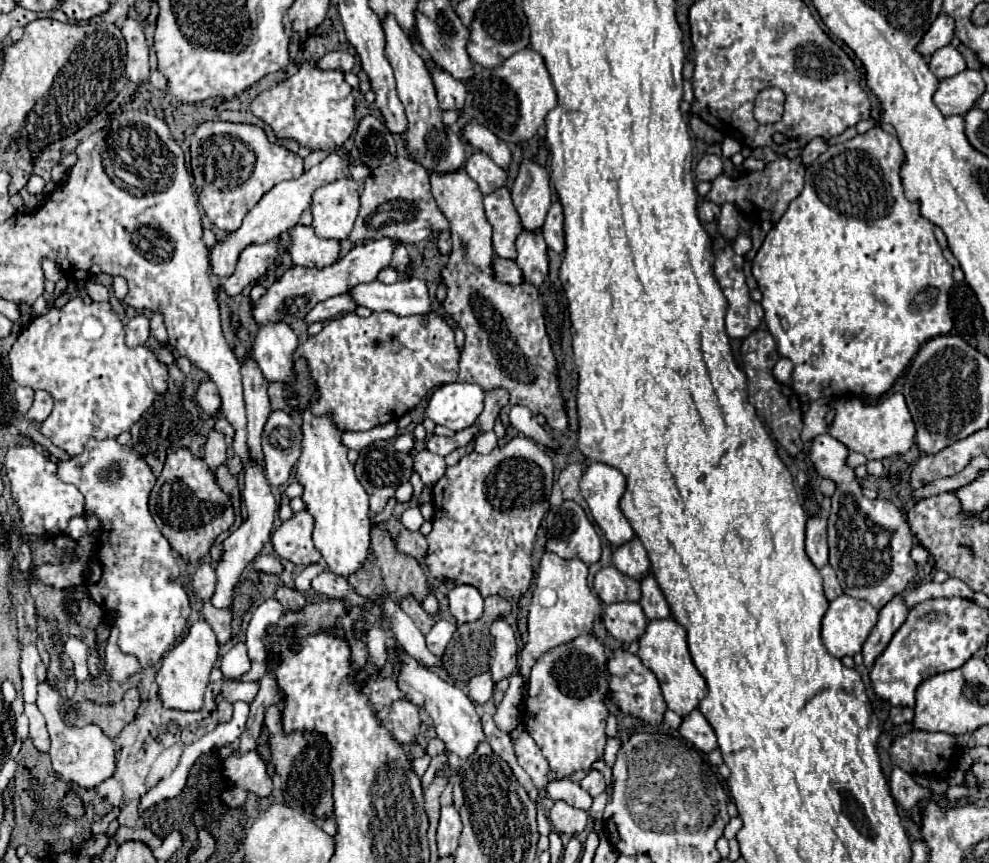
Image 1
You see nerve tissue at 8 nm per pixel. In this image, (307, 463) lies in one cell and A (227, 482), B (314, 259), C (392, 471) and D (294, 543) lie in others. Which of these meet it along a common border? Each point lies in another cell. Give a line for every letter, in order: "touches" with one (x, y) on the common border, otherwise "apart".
A: apart
B: apart
C: touches (364, 489)
D: touches (311, 535)

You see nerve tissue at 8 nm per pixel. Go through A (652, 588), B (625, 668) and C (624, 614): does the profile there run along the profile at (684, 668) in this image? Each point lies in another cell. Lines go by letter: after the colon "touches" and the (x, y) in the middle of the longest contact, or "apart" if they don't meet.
A: touches (659, 619)
B: touches (656, 679)
C: touches (644, 631)

